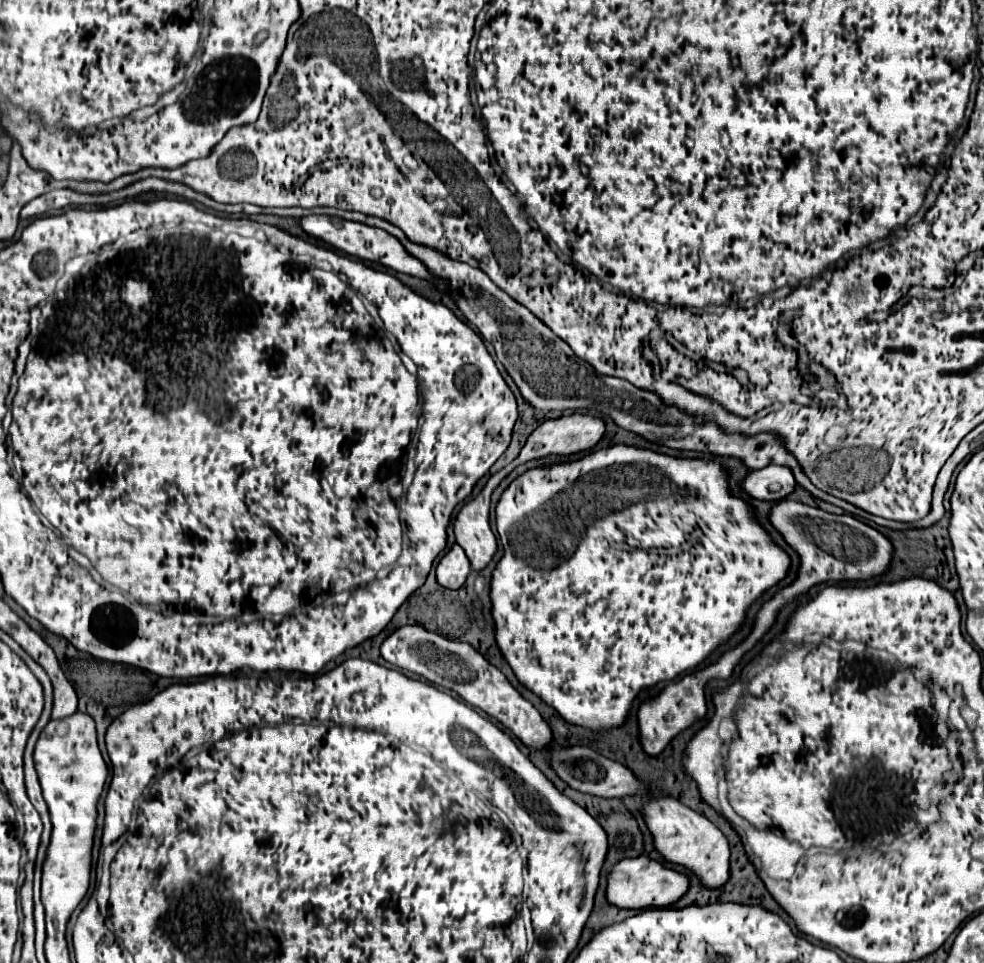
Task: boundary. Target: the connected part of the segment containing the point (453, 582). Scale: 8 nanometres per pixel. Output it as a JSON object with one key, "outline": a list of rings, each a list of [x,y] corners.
{"outline":[[[453,545],[451,551],[437,565],[437,581],[447,589],[459,589],[471,573],[471,561],[461,545]]]}

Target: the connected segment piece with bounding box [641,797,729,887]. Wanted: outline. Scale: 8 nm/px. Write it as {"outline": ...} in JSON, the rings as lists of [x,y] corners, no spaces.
{"outline":[[[671,797],[651,799],[647,805],[643,805],[641,811],[649,825],[649,831],[655,835],[657,851],[667,861],[685,865],[693,875],[699,875],[707,887],[721,887],[729,879],[729,843],[707,817]]]}

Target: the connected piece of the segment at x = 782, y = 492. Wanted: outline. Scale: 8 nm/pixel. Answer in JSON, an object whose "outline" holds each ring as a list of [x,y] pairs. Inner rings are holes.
{"outline":[[[763,467],[759,471],[753,471],[747,475],[743,481],[743,489],[763,501],[773,501],[773,499],[785,499],[797,489],[797,481],[793,477],[793,471],[789,467]]]}

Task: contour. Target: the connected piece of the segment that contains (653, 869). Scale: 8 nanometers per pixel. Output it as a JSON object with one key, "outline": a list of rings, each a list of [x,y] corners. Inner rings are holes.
{"outline":[[[647,855],[635,859],[621,859],[609,873],[607,899],[609,903],[623,909],[653,909],[653,907],[669,907],[677,903],[691,887],[691,877],[687,873],[675,871],[659,861],[649,859]]]}

